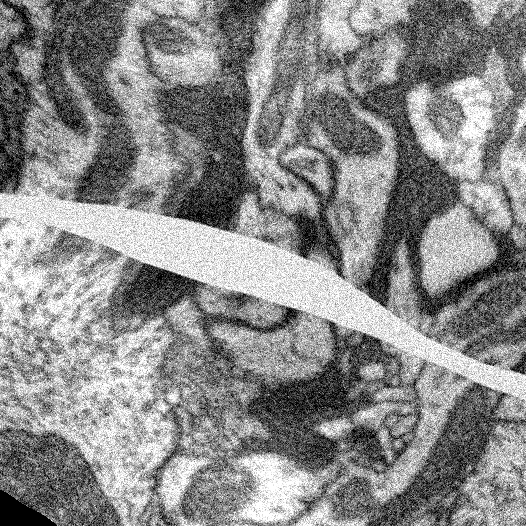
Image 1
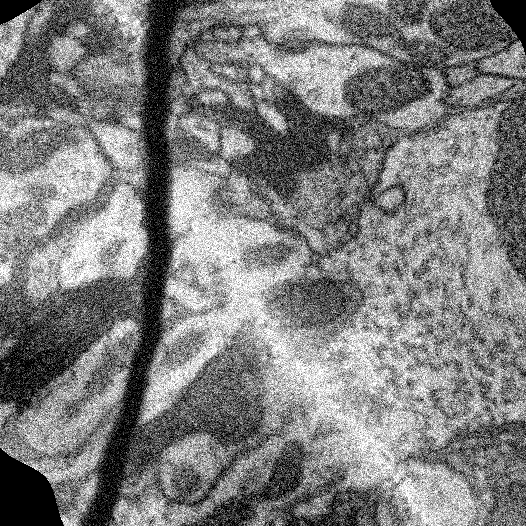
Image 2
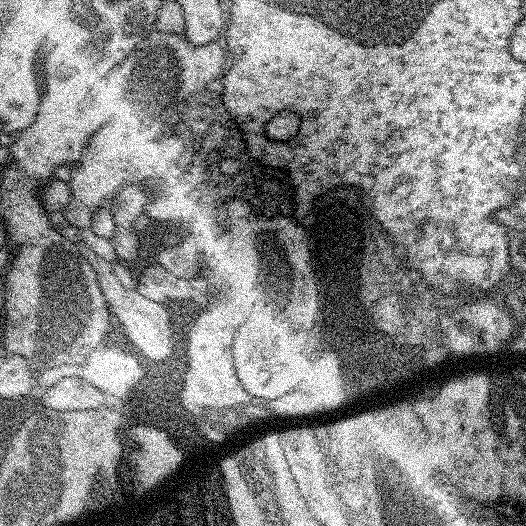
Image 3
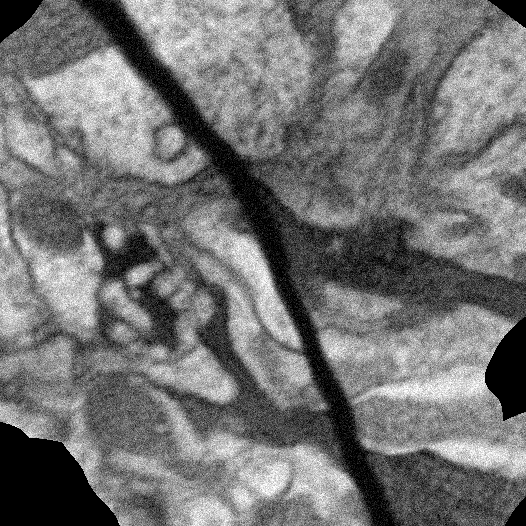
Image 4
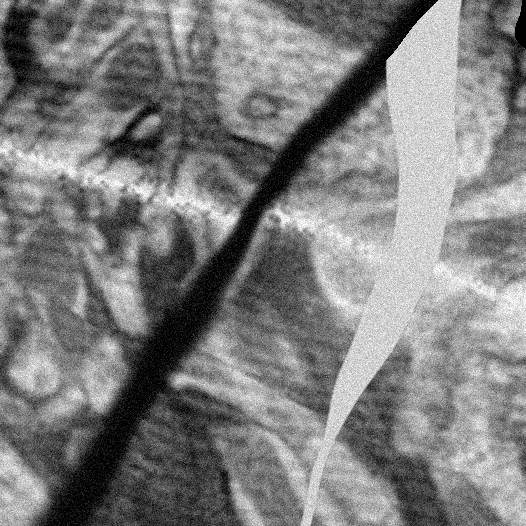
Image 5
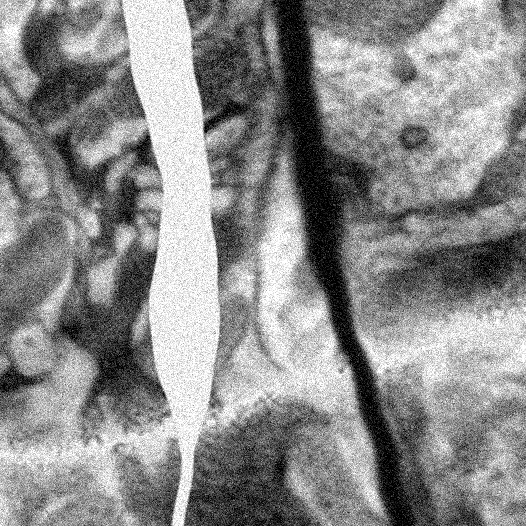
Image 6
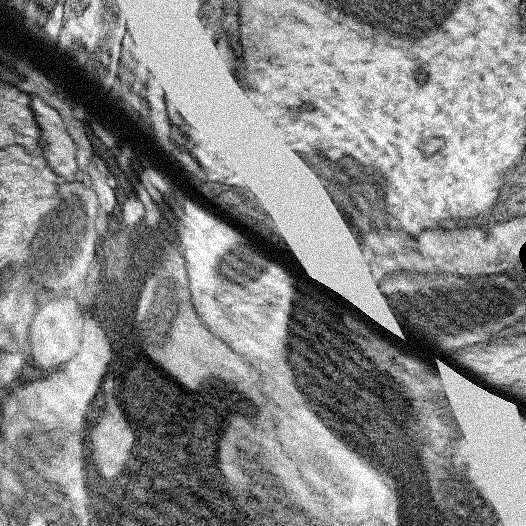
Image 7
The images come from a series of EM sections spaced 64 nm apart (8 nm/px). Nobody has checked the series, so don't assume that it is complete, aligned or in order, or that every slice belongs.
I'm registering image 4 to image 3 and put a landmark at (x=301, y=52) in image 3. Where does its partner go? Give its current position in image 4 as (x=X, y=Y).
(x=117, y=81)

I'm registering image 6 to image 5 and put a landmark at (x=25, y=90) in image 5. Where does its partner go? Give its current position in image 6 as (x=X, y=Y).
(x=50, y=89)

